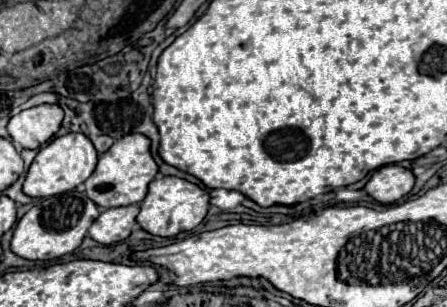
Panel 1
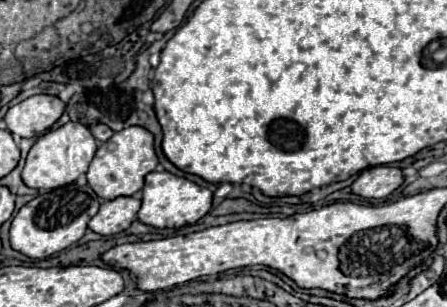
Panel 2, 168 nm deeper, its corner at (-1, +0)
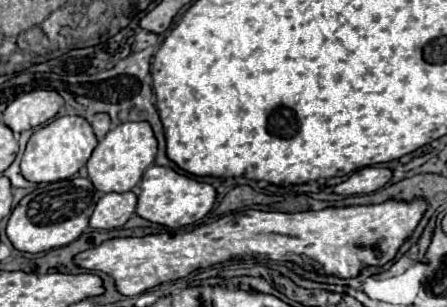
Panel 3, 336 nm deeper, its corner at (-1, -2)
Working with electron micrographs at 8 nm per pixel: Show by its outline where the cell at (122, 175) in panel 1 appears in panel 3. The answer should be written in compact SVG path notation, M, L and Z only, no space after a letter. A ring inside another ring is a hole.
M128 121L120 123L106 133L102 141L98 141L96 149L92 151L86 167L88 177L94 187L102 193L124 193L130 191L142 177L142 173L154 163L156 157L156 137L152 133L150 123L146 121Z

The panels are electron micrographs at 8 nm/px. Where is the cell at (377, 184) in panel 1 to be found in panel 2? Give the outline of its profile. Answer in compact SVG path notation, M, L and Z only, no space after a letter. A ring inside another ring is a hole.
M378 165L362 171L352 183L352 193L366 199L386 199L404 183L402 169L390 165Z

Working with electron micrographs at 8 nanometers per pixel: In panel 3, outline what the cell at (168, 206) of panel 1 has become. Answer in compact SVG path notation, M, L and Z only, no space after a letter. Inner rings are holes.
M152 165L144 171L140 189L142 191L138 195L136 213L152 223L160 223L172 229L198 223L214 207L216 201L216 189L210 183L200 183L194 177L182 175L170 167L160 165Z

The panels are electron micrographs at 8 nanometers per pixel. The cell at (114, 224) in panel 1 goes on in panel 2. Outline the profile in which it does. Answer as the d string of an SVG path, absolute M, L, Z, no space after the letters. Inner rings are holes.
M118 197L104 201L100 205L100 211L90 219L88 227L102 237L118 235L130 227L130 223L136 219L138 209L140 201L136 197Z

